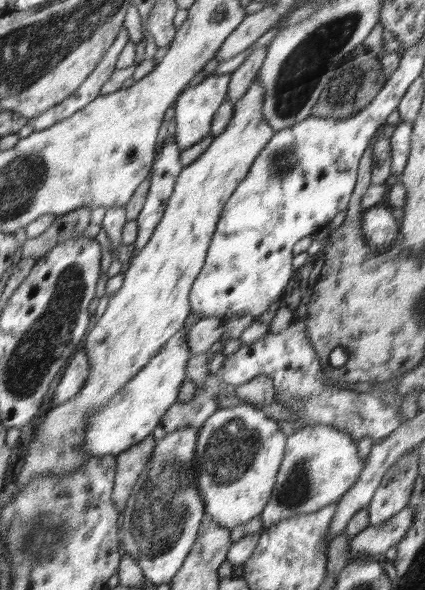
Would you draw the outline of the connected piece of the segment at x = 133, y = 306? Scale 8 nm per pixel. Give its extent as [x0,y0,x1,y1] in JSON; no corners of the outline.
[17,80,275,493]

